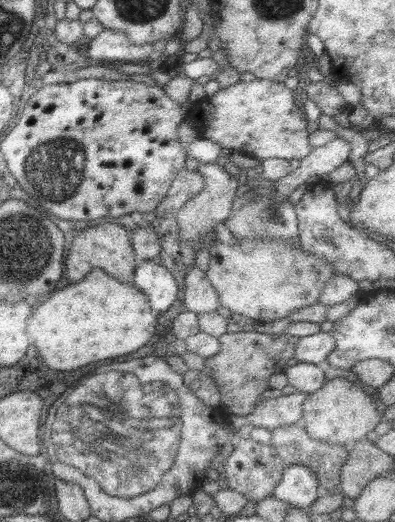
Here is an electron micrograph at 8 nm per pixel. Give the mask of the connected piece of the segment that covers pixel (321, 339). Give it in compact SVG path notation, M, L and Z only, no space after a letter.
M316 332L309 336L298 338L294 346L292 358L297 362L317 364L326 359L333 350L334 338L326 332Z

